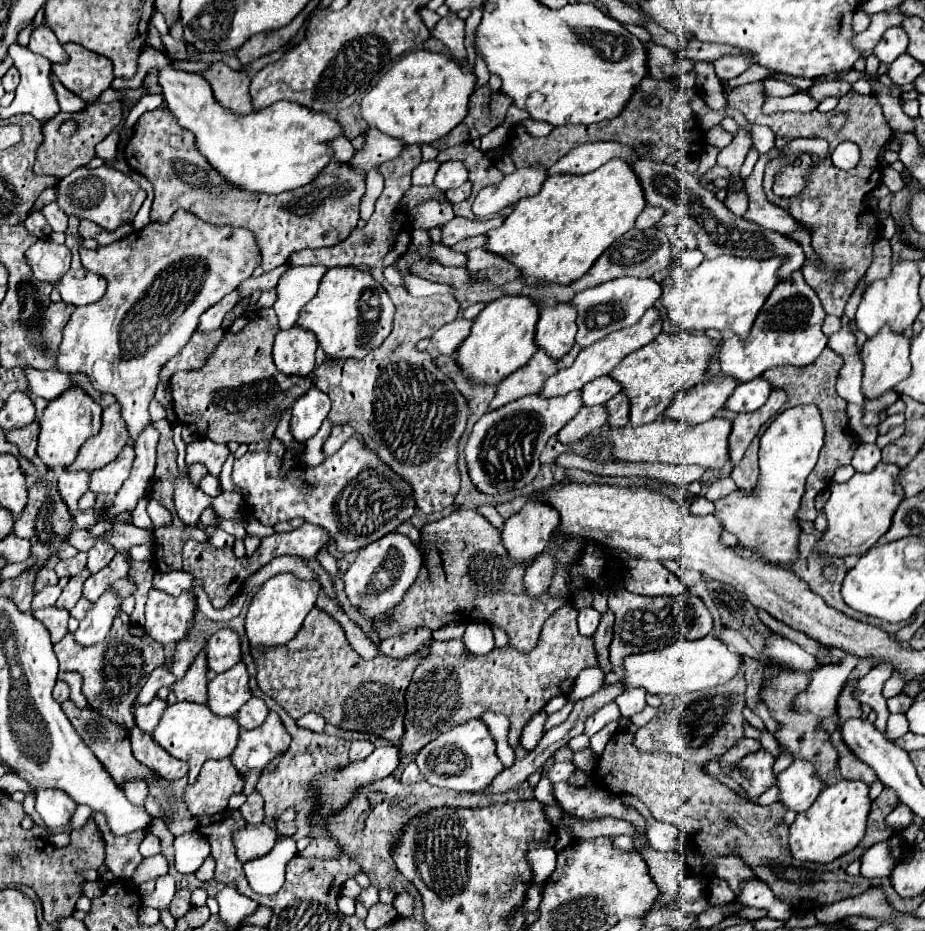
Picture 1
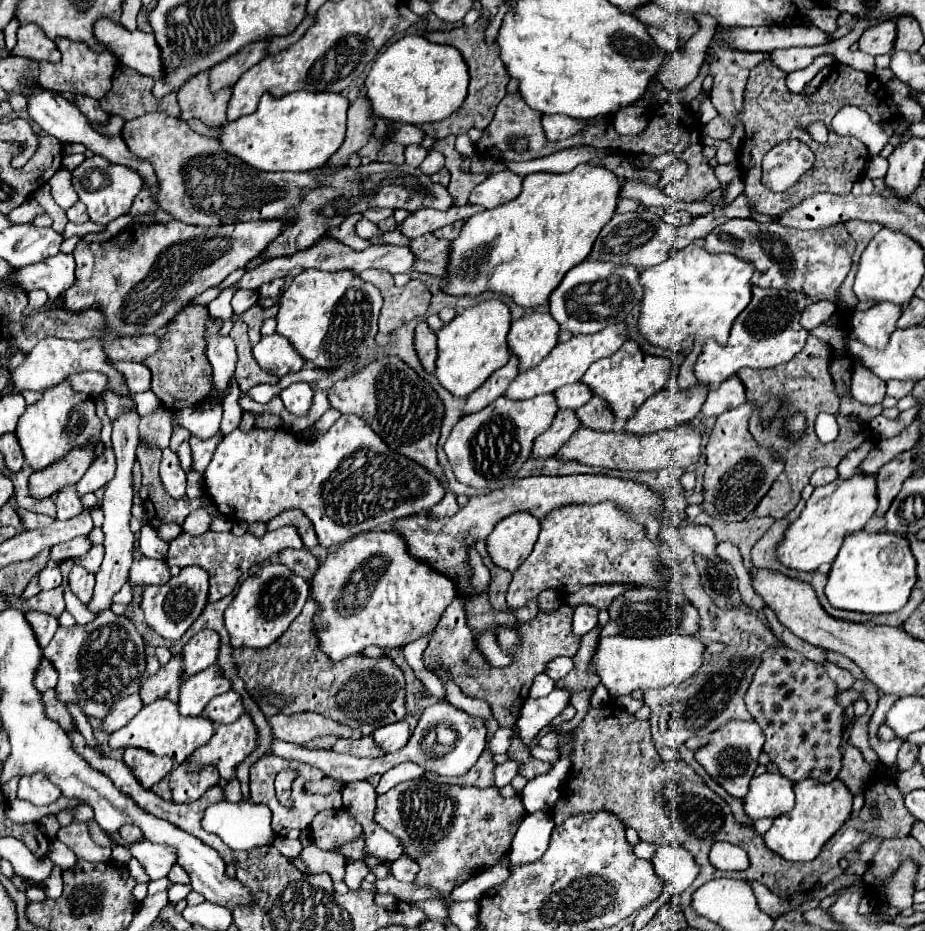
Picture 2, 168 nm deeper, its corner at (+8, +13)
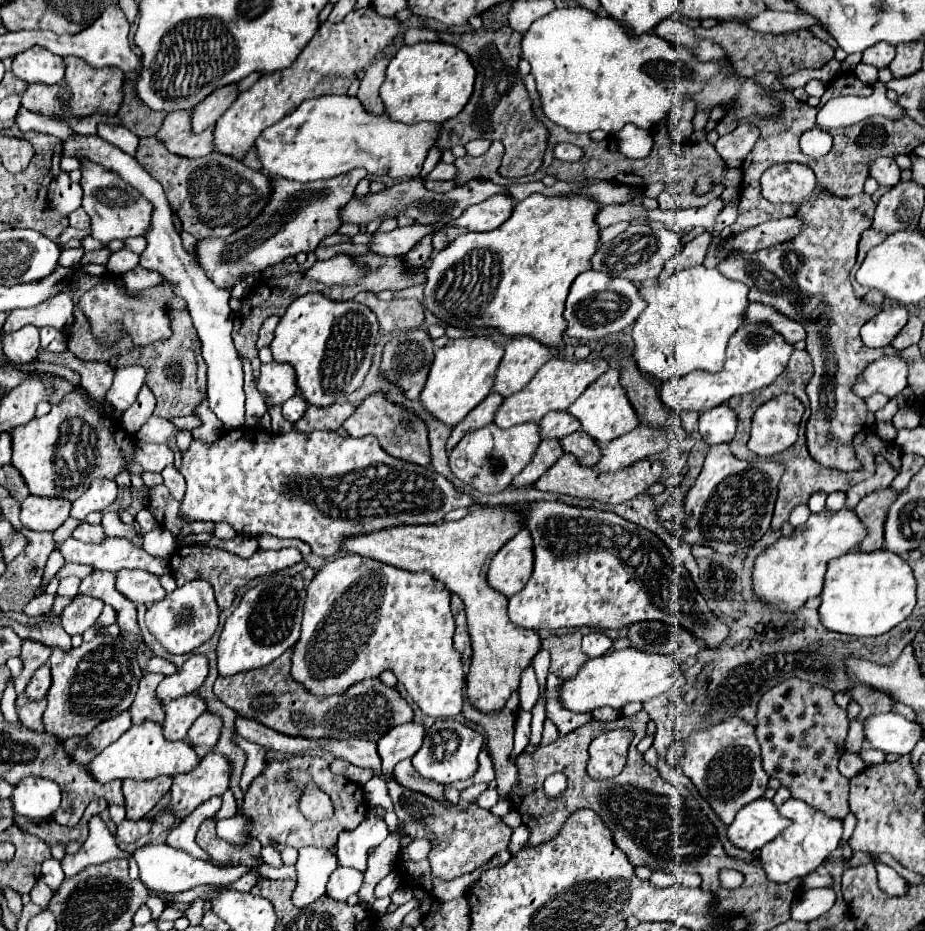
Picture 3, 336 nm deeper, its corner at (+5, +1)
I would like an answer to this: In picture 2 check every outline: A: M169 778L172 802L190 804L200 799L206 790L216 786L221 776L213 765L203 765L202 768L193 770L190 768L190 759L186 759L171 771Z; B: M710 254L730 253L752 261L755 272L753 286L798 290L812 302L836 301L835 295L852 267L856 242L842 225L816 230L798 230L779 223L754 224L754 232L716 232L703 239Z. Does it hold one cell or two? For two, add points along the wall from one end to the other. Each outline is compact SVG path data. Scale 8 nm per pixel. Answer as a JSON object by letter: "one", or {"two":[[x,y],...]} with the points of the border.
{"A":"one","B":"one"}

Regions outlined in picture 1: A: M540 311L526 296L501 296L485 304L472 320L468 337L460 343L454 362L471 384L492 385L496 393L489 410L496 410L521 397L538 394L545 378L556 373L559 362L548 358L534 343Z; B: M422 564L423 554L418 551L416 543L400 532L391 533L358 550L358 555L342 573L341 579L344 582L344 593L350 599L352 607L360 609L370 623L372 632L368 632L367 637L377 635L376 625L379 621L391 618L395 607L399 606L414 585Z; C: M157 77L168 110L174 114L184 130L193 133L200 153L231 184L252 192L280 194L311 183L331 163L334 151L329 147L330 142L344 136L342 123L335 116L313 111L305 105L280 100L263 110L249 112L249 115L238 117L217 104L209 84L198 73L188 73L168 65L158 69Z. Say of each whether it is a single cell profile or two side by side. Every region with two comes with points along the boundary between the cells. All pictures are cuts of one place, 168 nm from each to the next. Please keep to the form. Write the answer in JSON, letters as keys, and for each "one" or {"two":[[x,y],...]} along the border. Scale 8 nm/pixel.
{"A":{"two":[[538,348],[522,366],[505,376],[495,386]]},"B":"one","C":"one"}

